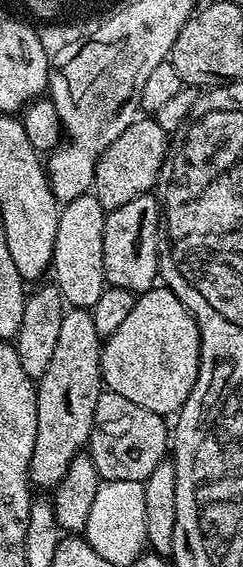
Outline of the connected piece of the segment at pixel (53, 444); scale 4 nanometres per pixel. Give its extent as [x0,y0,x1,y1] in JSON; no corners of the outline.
[29,308,103,489]

